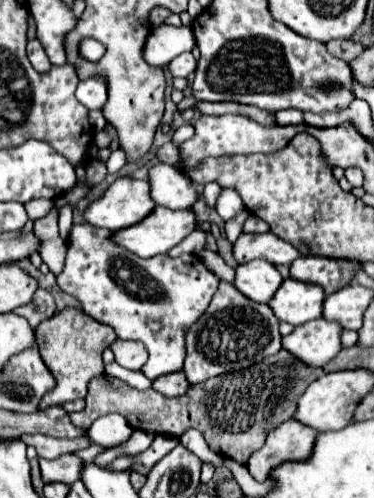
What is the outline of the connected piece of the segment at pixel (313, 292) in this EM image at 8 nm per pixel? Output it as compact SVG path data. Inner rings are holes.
M286 279L268 305L278 321L298 327L322 317L322 301L324 291L318 285Z

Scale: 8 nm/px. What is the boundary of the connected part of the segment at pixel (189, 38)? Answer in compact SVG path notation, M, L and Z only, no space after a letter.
M162 23L150 31L148 43L144 47L144 59L150 65L166 67L180 53L192 51L194 45L196 41L194 41L191 27L172 27L172 25Z

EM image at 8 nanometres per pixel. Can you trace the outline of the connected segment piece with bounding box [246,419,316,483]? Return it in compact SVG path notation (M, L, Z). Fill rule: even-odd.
M294 419L268 433L262 449L248 459L248 471L256 481L266 481L268 473L284 461L302 461L312 453L316 431Z

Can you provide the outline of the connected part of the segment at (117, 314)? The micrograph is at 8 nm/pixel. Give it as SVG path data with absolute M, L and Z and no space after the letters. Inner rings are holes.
M88 223L74 225L68 237L68 255L66 255L66 265L64 271L56 277L56 283L62 291L74 295L80 299L82 309L94 317L100 319L100 323L112 325L118 339L134 339L142 341L148 349L148 363L144 363L142 373L148 379L158 379L160 375L168 375L170 371L182 371L184 355L186 355L186 343L184 335L196 319L208 309L208 303L212 295L216 293L216 287L220 279L202 263L198 255L180 255L180 257L170 257L170 255L156 255L150 259L142 259L114 243L108 241L110 231L92 227ZM148 321L158 321L162 325L160 331L152 333L148 327Z

